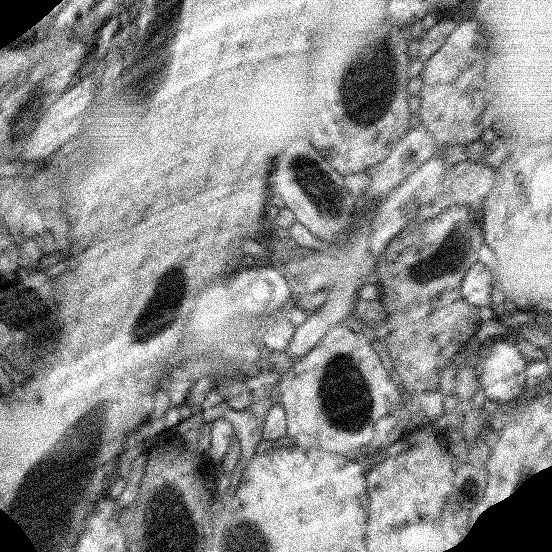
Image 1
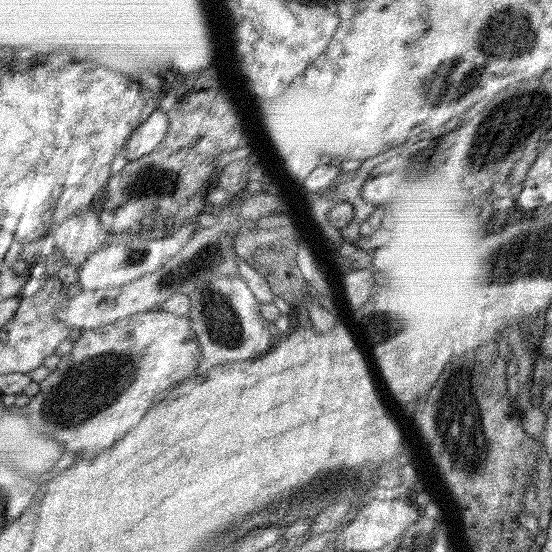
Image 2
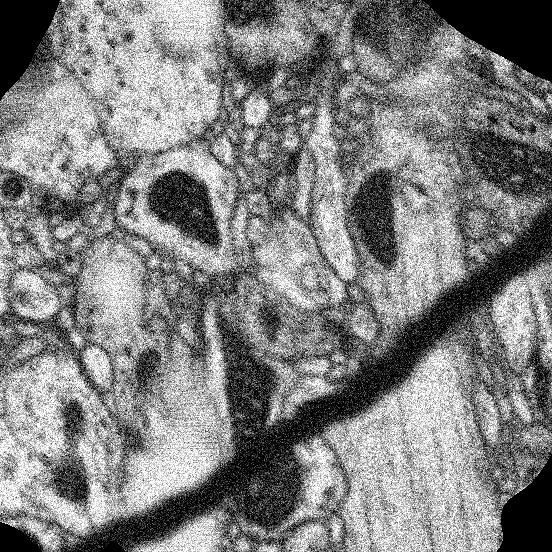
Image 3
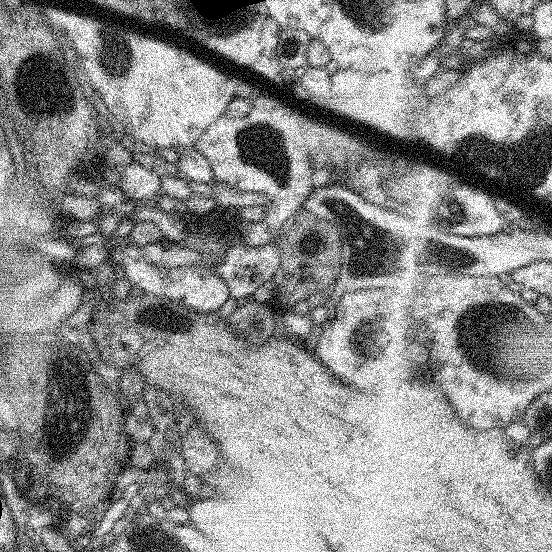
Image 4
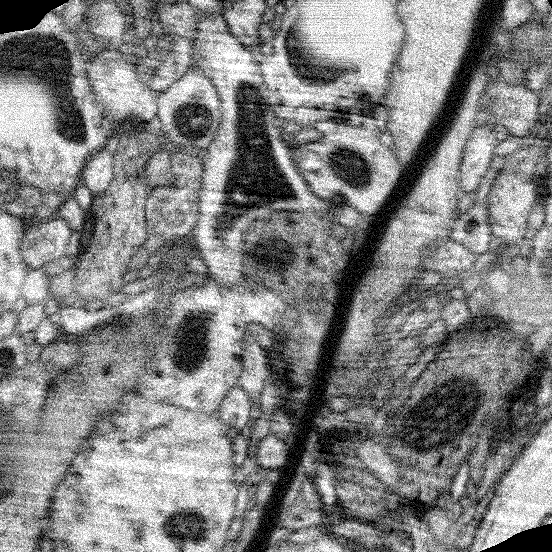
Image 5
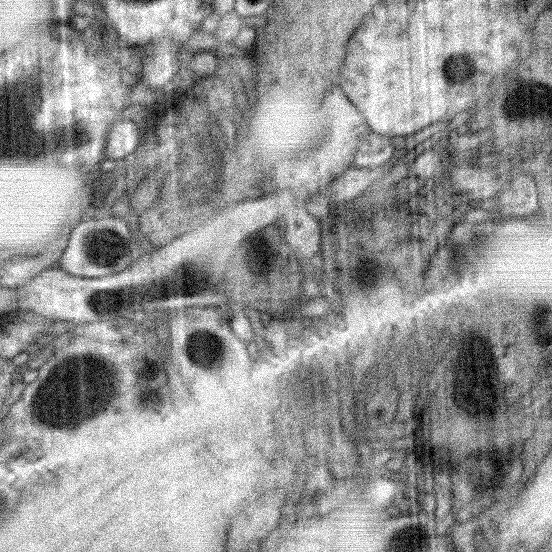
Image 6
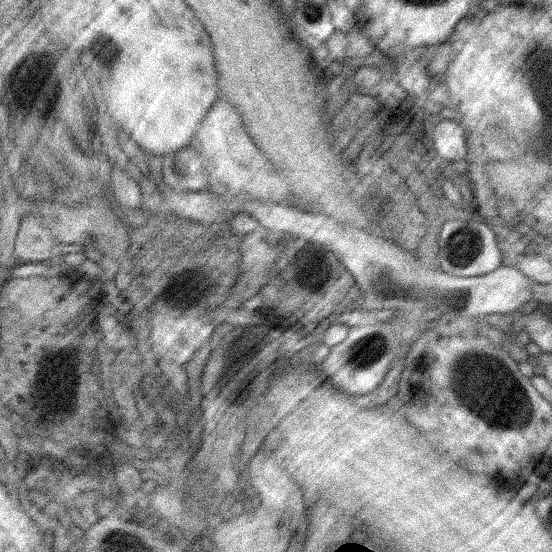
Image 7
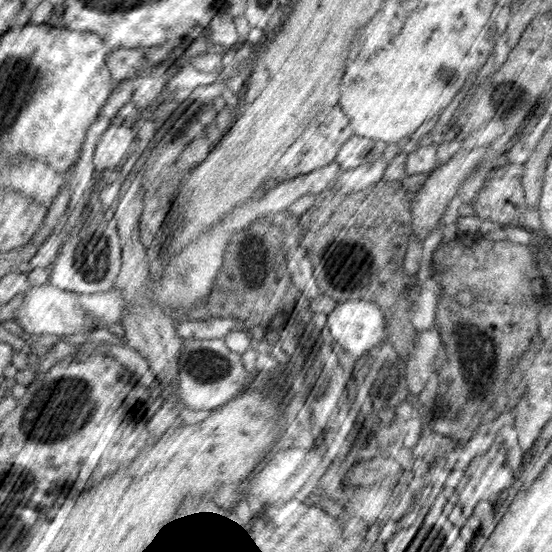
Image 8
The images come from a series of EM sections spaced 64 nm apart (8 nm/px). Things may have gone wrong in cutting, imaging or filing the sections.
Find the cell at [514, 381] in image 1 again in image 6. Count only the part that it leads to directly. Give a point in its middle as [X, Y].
[162, 64]

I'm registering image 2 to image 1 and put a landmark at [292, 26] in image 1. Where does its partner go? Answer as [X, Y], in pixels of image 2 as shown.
[120, 464]

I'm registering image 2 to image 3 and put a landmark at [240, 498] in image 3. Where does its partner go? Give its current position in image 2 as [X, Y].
[53, 392]

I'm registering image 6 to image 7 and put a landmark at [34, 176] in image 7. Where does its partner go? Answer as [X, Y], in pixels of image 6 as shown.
[522, 145]

